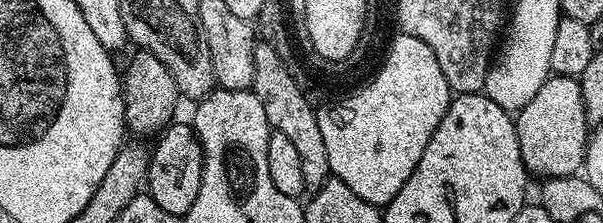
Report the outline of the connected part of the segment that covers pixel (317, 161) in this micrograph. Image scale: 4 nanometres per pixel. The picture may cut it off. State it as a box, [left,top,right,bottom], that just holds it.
[250,42,331,190]

